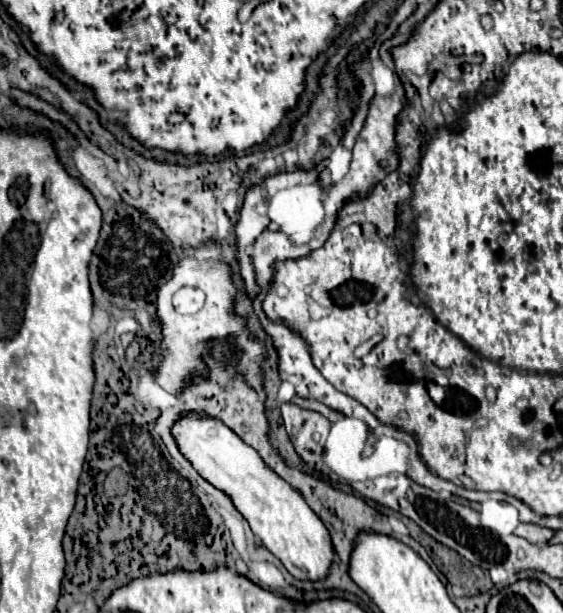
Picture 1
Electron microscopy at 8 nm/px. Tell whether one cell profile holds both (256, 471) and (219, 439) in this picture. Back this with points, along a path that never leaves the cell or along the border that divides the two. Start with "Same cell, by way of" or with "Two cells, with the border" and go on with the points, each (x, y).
Same cell, by way of (237, 458)

